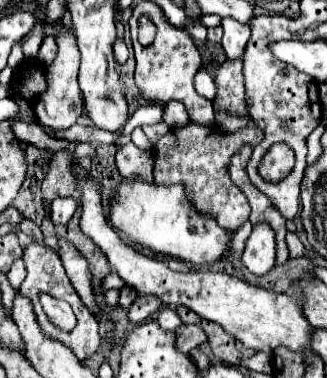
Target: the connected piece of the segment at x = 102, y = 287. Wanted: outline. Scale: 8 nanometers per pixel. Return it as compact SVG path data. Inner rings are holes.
M109 273L107 277L103 277L101 279L101 283L99 283L99 293L105 293L105 291L109 291L109 289L121 289L123 285L121 285L121 279L117 277L117 273Z

